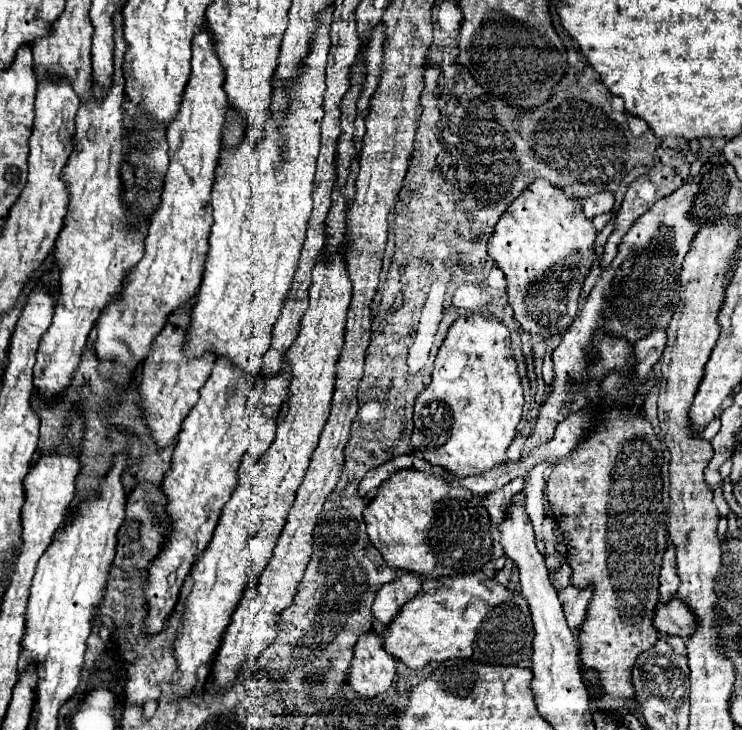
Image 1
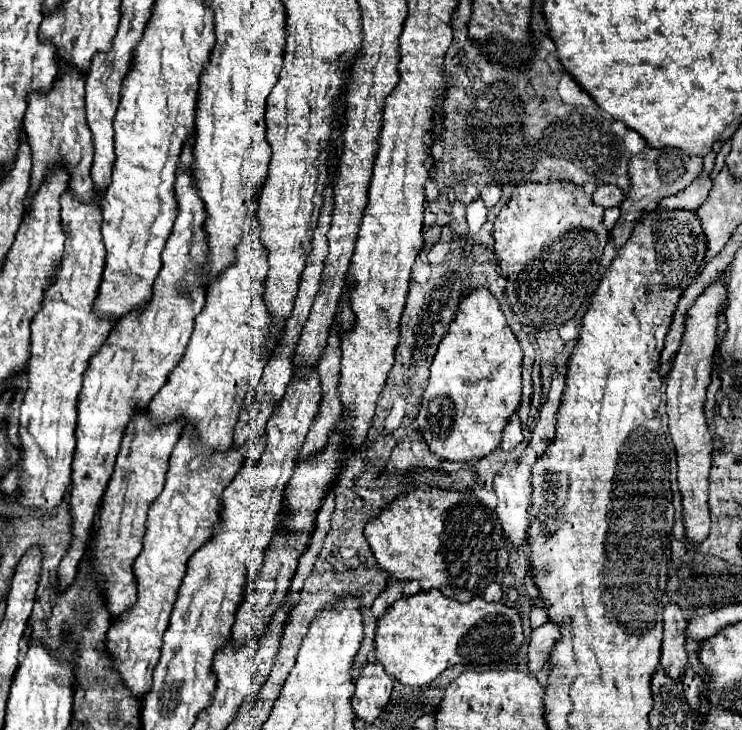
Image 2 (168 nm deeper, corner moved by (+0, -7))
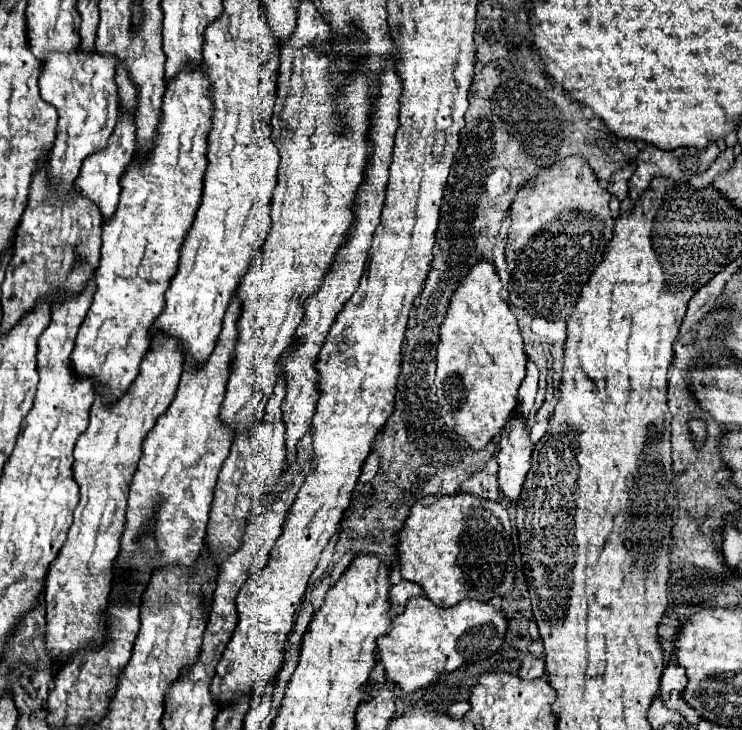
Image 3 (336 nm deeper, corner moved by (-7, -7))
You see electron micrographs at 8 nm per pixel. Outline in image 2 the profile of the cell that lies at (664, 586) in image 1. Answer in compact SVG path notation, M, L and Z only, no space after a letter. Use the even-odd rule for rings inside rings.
M670 601L664 607L662 619L664 619L664 639L662 639L660 667L666 669L666 673L674 681L680 681L684 675L684 667L686 667L686 647L684 647L686 617L684 617L682 609Z

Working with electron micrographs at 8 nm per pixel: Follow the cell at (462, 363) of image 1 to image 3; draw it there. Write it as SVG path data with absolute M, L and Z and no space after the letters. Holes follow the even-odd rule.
M477 261L463 277L451 295L439 333L435 387L445 391L445 397L439 397L441 415L471 449L479 451L503 429L509 413L517 409L517 391L527 361L517 319L501 297L501 281L491 261Z

